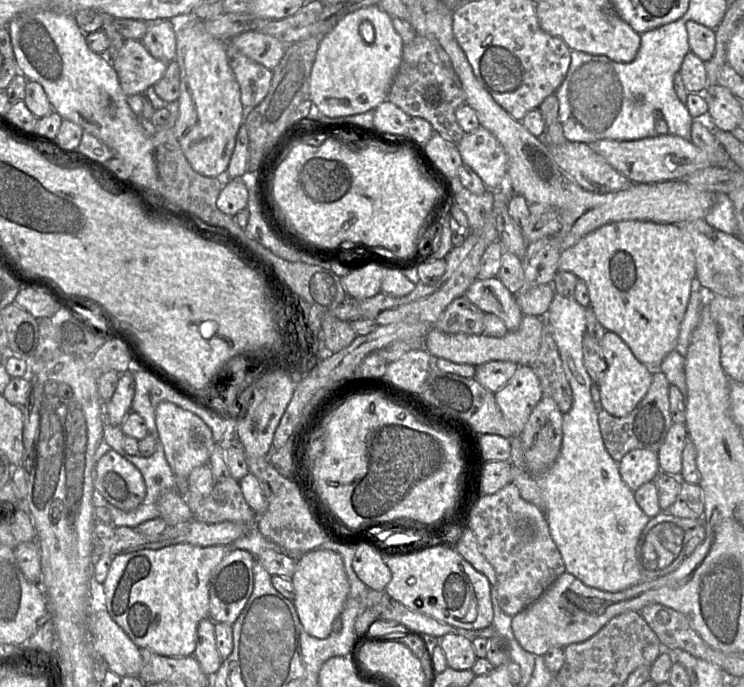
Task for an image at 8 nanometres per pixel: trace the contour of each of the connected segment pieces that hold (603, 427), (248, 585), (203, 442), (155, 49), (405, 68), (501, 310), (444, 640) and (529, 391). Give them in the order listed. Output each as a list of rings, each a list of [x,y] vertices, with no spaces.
[[[652,369],[652,383],[635,409],[626,417],[615,417],[604,409],[599,412],[599,426],[604,445],[610,456],[620,462],[623,456],[634,449],[648,449],[658,452],[673,421],[670,414],[670,382],[659,369]]]
[[[229,549],[223,560],[212,571],[209,581],[209,618],[215,623],[232,625],[247,603],[253,590],[255,557],[246,550]]]
[[[162,401],[155,410],[155,422],[166,461],[176,477],[188,478],[196,467],[208,464],[215,442],[211,429],[194,413]]]
[[[172,17],[148,23],[147,30],[141,43],[155,59],[169,63],[176,55],[176,29],[180,21],[189,17]]]
[[[416,36],[414,40],[403,45],[402,59],[398,71],[389,90],[387,101],[393,103],[410,117],[418,117],[428,121],[435,133],[458,145],[465,133],[456,119],[456,110],[466,104],[465,94],[458,79],[442,62],[434,44],[427,38]]]
[[[498,277],[476,279],[464,296],[485,314],[498,316],[509,332],[520,327],[523,313],[516,302],[516,296]]]
[[[447,633],[439,639],[439,645],[450,668],[455,670],[472,669],[477,659],[472,641],[459,634]]]
[[[530,365],[519,366],[510,380],[495,393],[496,402],[513,436],[520,435],[543,396],[540,380]]]

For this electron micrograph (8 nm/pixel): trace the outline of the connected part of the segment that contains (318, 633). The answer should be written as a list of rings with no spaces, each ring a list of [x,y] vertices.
[[[330,549],[311,550],[296,559],[295,571],[290,580],[294,587],[292,602],[304,630],[315,638],[327,638],[334,620],[344,608],[349,592],[342,557]]]

